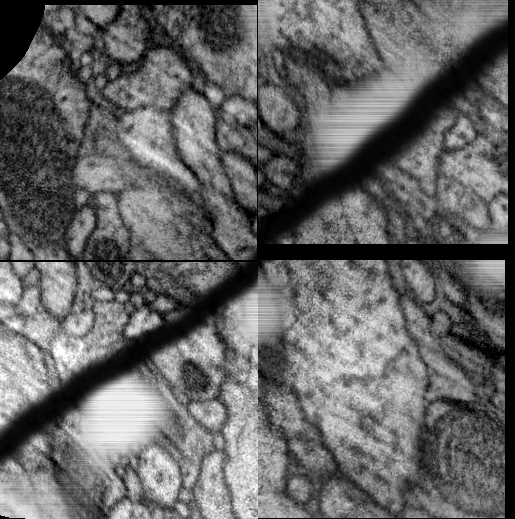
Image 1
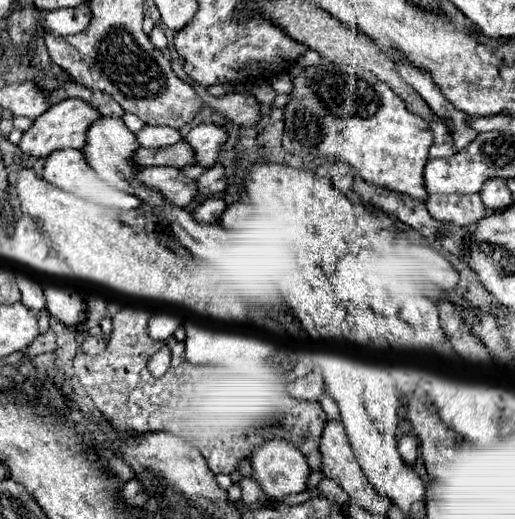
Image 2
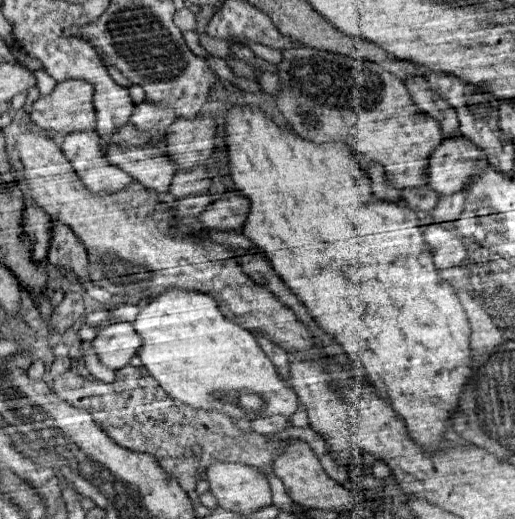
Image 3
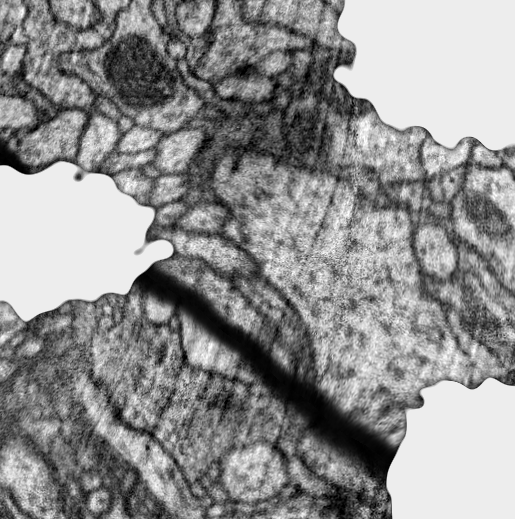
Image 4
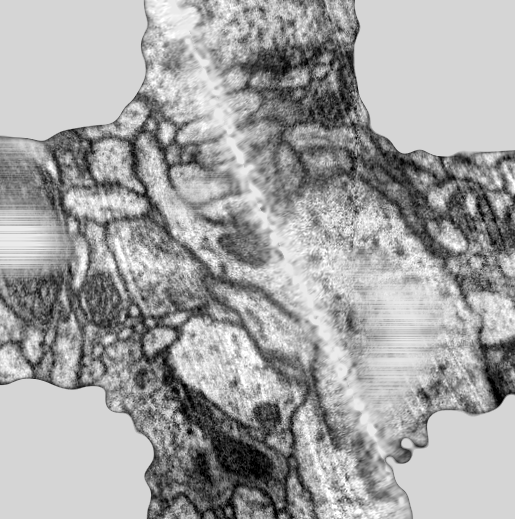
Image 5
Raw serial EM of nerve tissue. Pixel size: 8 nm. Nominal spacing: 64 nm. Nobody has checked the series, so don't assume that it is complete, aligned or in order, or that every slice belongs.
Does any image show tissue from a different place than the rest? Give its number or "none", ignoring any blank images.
none

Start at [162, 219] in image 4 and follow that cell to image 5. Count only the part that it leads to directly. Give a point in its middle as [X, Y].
[224, 208]

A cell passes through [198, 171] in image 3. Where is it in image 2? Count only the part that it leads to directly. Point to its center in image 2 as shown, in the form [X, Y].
[216, 180]

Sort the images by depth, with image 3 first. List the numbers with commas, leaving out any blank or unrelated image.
3, 4, 2, 1, 5

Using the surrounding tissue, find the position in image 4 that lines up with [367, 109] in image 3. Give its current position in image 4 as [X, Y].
[363, 110]

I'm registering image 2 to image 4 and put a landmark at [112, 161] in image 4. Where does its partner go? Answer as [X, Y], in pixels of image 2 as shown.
[126, 157]

